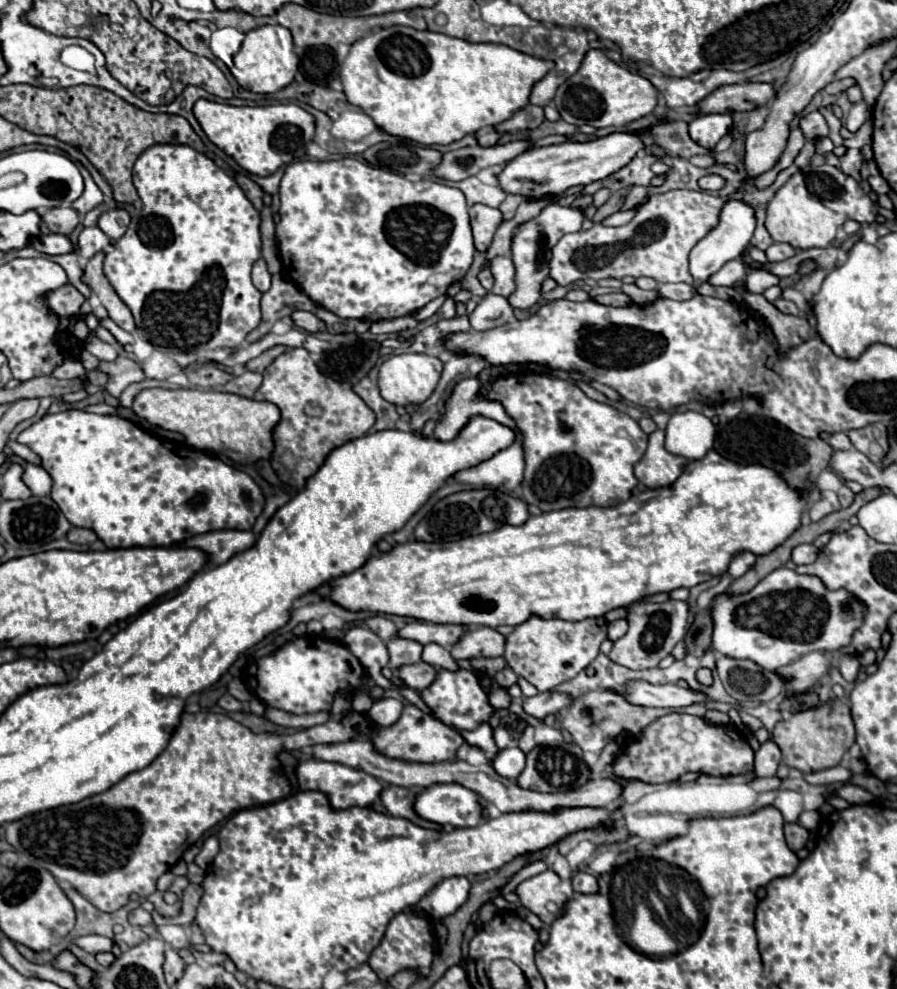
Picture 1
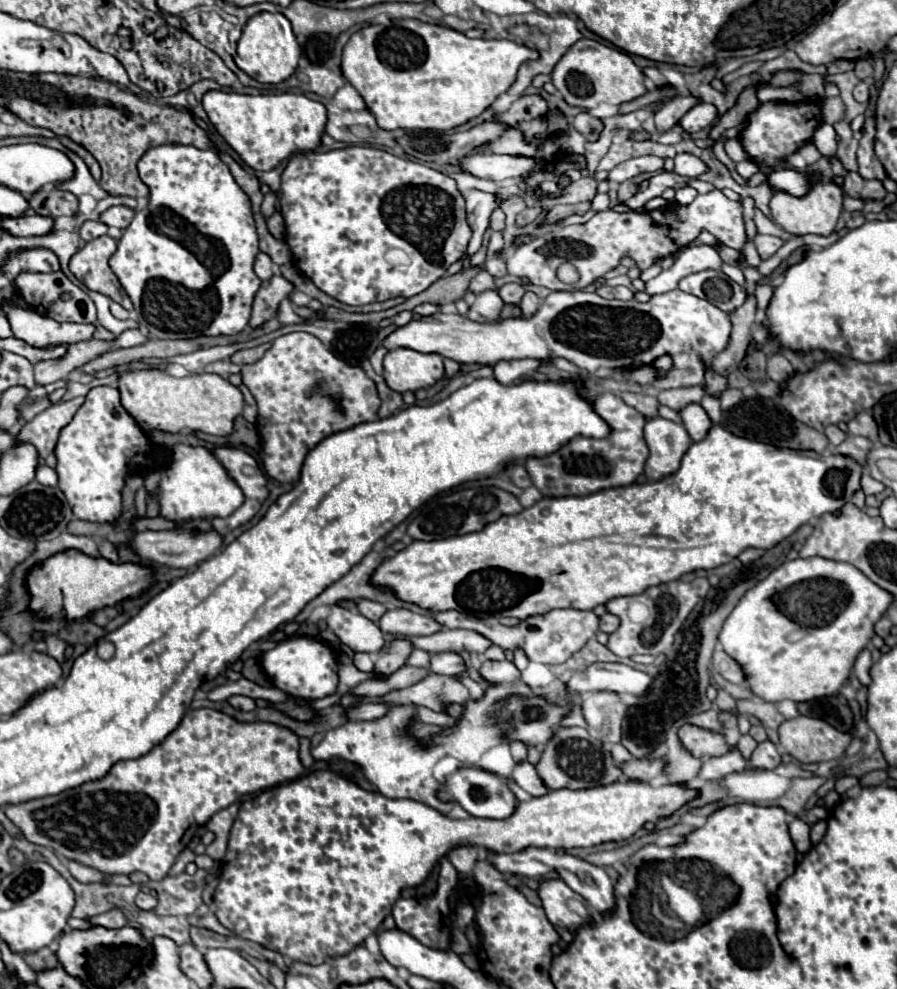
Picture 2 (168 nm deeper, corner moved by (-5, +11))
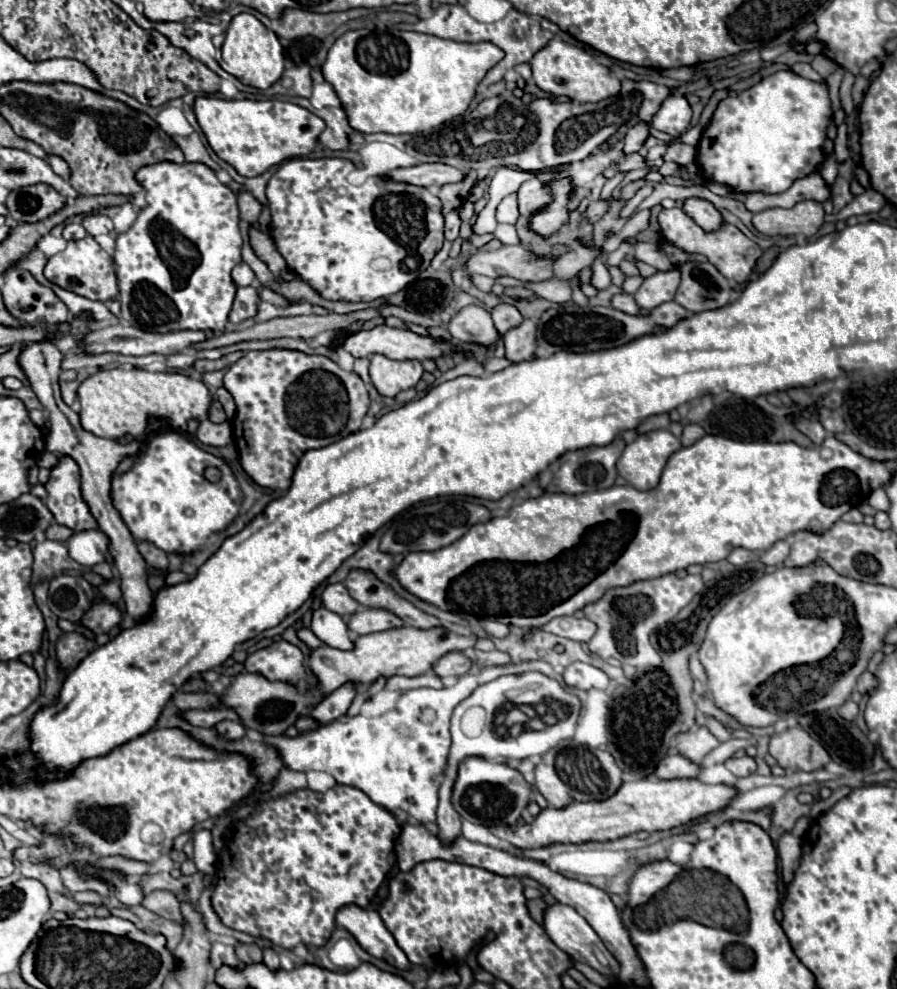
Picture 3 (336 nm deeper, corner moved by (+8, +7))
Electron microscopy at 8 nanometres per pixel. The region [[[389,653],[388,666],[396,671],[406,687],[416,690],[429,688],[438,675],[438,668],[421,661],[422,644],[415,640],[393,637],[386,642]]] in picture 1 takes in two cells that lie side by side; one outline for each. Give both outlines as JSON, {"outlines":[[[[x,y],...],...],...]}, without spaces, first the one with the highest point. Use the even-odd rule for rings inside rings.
{"outlines":[[[[393,637],[386,642],[386,647],[389,653],[388,666],[391,670],[400,671],[401,667],[422,662],[421,655],[424,646],[415,640]]],[[[422,661],[408,665],[408,667],[401,667],[400,671],[396,671],[396,675],[403,680],[406,687],[423,691],[435,682],[438,668]]]]}

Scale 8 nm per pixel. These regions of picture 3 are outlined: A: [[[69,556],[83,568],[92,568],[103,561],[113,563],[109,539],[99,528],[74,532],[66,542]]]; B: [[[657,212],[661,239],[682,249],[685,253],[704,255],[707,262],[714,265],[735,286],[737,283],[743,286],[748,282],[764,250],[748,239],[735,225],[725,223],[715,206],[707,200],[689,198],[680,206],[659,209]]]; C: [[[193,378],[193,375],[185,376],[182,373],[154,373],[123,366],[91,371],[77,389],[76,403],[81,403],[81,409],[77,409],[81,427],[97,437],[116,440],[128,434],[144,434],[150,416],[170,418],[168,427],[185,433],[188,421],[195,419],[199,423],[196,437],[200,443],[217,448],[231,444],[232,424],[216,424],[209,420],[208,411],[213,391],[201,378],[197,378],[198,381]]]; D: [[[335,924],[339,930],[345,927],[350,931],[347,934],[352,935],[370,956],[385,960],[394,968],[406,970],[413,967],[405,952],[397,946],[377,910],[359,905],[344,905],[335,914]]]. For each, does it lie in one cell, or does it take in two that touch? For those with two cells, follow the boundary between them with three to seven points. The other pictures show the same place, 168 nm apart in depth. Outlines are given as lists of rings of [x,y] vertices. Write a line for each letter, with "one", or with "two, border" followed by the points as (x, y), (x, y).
A: one
B: two, border (680, 205), (706, 231), (714, 230), (724, 222)
C: one
D: one

